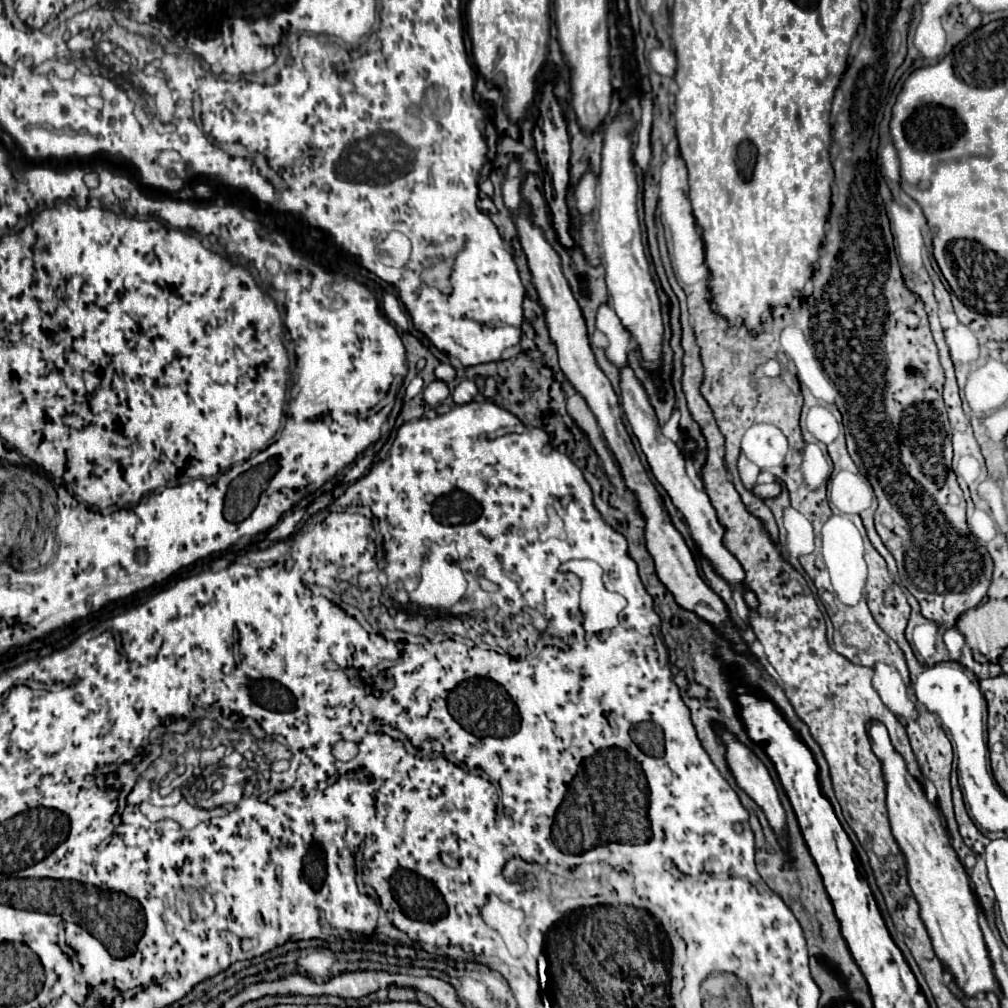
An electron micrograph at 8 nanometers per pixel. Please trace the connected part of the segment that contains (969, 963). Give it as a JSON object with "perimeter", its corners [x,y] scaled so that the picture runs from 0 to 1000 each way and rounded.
{"perimeter":[[[872,715],[864,717],[862,731],[866,747],[874,755],[876,773],[880,779],[880,803],[884,824],[900,854],[902,878],[914,900],[914,912],[926,934],[926,941],[934,955],[945,965],[949,977],[959,987],[979,983],[989,985],[991,979],[969,916],[971,902],[961,876],[961,868],[957,866],[957,860],[953,858],[947,842],[943,840],[943,832],[939,828],[939,822],[936,820],[934,807],[926,797],[922,797],[914,777],[900,765],[898,753],[884,739],[880,721]]]}

